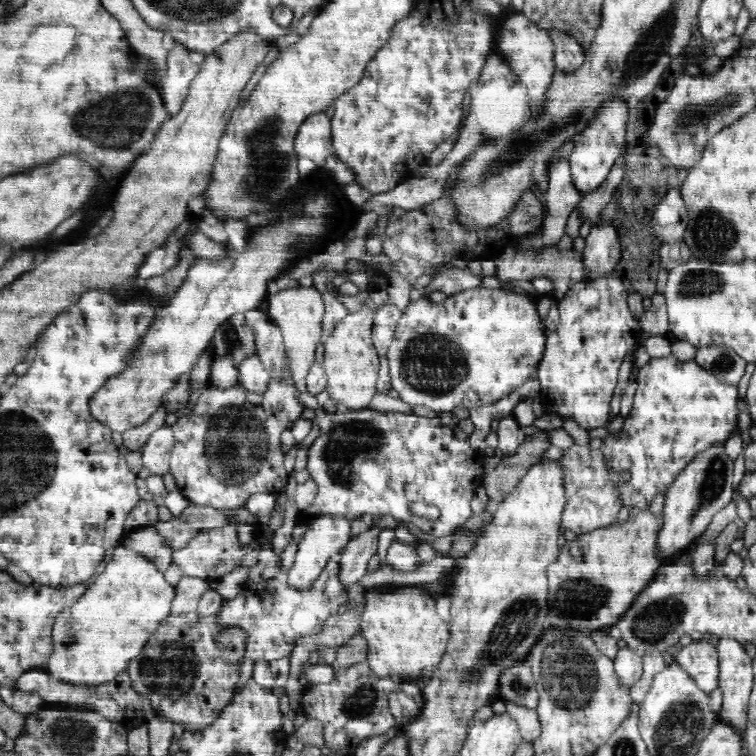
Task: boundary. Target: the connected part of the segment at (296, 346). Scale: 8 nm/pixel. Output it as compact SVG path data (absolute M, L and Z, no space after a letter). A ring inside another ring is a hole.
M273 290L268 300L268 316L280 327L285 344L285 355L290 363L290 371L301 392L307 392L306 378L310 365L314 362L314 353L322 338L322 319L325 314L324 302L318 290Z

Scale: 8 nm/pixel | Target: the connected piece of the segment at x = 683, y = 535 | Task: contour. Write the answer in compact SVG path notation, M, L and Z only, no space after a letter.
M718 441L700 451L678 474L665 492L665 524L659 533L659 553L667 562L698 539L712 522L714 515L732 500L734 459L726 454L725 443Z

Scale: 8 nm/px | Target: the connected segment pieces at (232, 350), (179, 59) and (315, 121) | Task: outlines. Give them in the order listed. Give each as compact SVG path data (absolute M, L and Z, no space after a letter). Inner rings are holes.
M239 313L218 326L214 334L212 349L214 358L229 354L238 367L246 356L256 355L254 333L252 327L245 321L244 313Z
M174 40L174 48L172 48L167 57L168 71L164 78L159 81L160 97L163 102L165 102L166 111L168 111L168 116L174 116L178 114L180 108L184 105L186 98L188 97L190 91L190 84L194 77L199 74L200 67L194 64L190 60L189 48L185 47L185 44L179 42L179 40Z
M325 113L311 114L298 127L293 140L298 158L308 158L320 163L334 154L331 133L331 118Z

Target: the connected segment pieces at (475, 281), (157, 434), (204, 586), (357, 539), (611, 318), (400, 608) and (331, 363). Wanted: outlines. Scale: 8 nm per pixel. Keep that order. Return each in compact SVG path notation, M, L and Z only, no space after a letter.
M446 266L422 290L421 298L427 298L432 291L440 291L448 296L470 288L478 288L482 284L483 275L476 276L470 269Z
M159 426L141 448L143 466L151 474L164 475L170 470L171 450L175 440L172 427Z
M183 576L177 588L177 596L170 606L170 614L187 613L188 611L196 611L202 596L210 588L209 580Z
M373 526L355 536L347 543L342 554L340 554L340 581L348 589L349 585L354 586L364 575L367 574L370 558L378 555L378 535L380 530L385 528Z
M616 275L596 277L594 280L575 282L559 300L558 324L548 334L544 356L538 364L537 378L540 380L540 398L546 414L553 412L562 421L573 418L582 428L590 431L610 422L610 402L618 384L618 370L630 351L632 354L641 346L640 321L630 312L626 302L628 291Z
M415 586L395 592L370 588L364 592L365 609L361 611L361 630L366 637L367 661L374 675L390 675L401 681L413 681L422 676L447 654L450 629L436 609L435 599Z
M366 300L358 312L348 314L340 320L332 336L326 338L323 346L323 367L327 374L329 398L336 401L342 410L368 409L372 397L376 394L376 383L379 379L379 358L372 342L372 330L375 319L374 304Z

